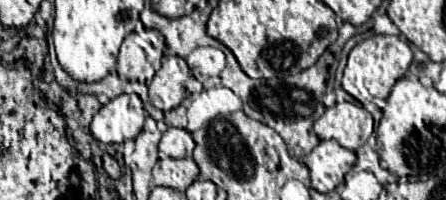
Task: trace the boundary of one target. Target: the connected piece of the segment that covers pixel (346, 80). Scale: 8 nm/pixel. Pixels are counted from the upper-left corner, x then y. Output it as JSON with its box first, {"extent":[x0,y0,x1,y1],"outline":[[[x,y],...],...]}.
{"extent":[341,35,413,105],"outline":[[[397,35],[367,37],[351,49],[349,59],[347,59],[347,67],[343,71],[341,85],[349,95],[353,95],[363,105],[373,101],[375,97],[387,99],[395,81],[407,73],[411,59],[413,59],[413,53],[411,53],[411,47],[405,39],[401,39]]]}

